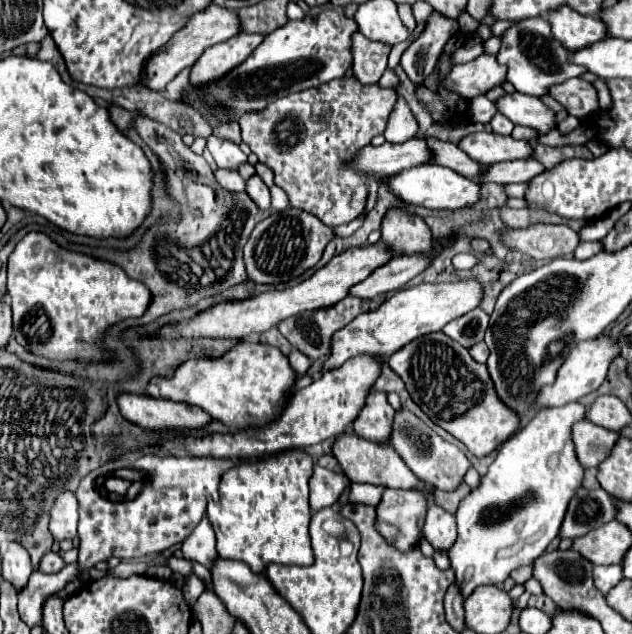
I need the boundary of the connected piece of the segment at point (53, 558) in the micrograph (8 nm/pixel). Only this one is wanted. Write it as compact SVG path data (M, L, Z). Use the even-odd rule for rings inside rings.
M48 552L48 554L42 558L42 562L40 562L40 570L42 570L42 572L48 572L48 574L60 572L64 566L66 566L66 562L64 562L56 552Z

